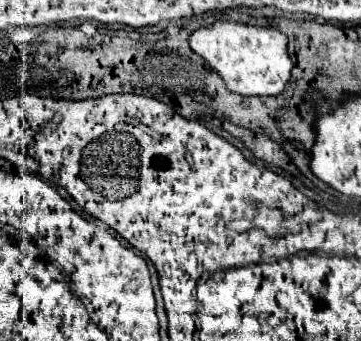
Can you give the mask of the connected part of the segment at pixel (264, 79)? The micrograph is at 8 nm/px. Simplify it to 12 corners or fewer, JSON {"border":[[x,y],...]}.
{"border":[[216,21],[188,45],[232,93],[278,95],[288,37]]}

